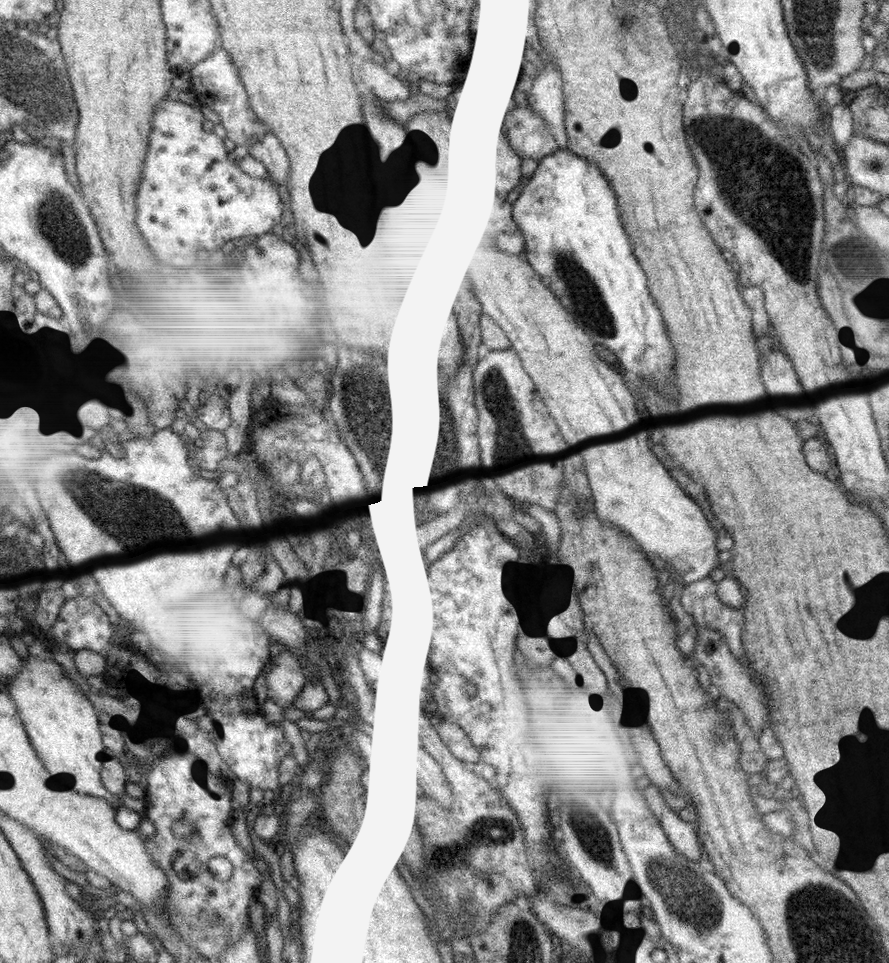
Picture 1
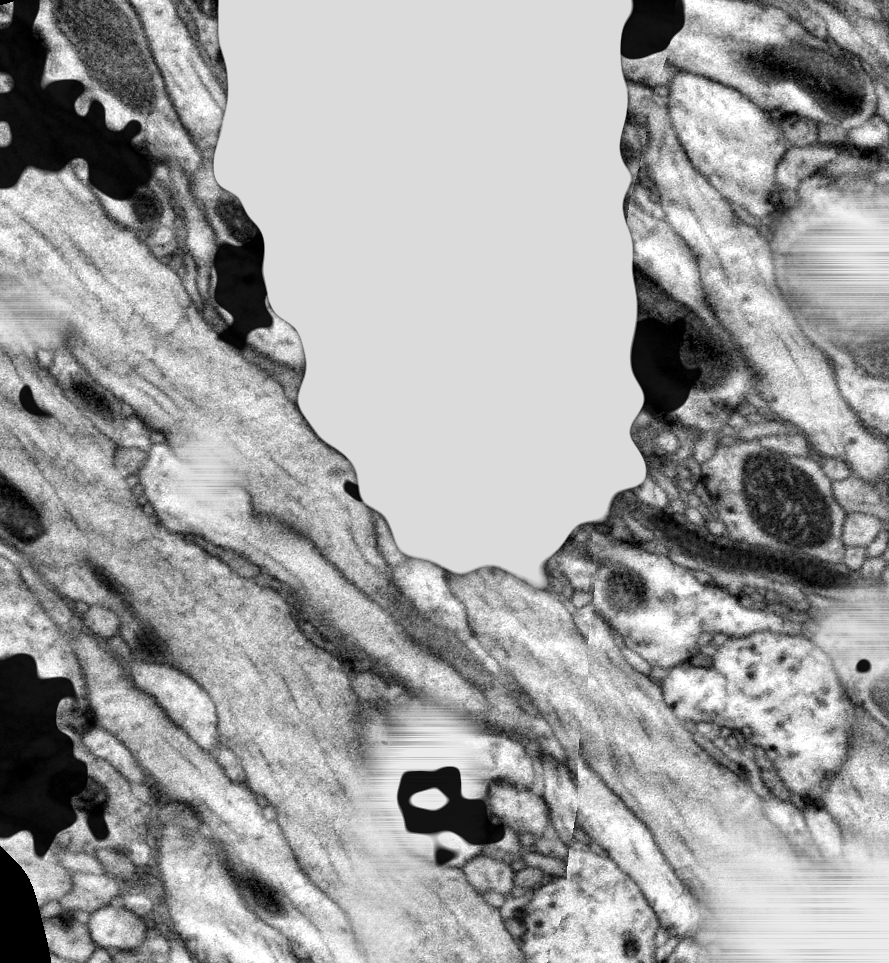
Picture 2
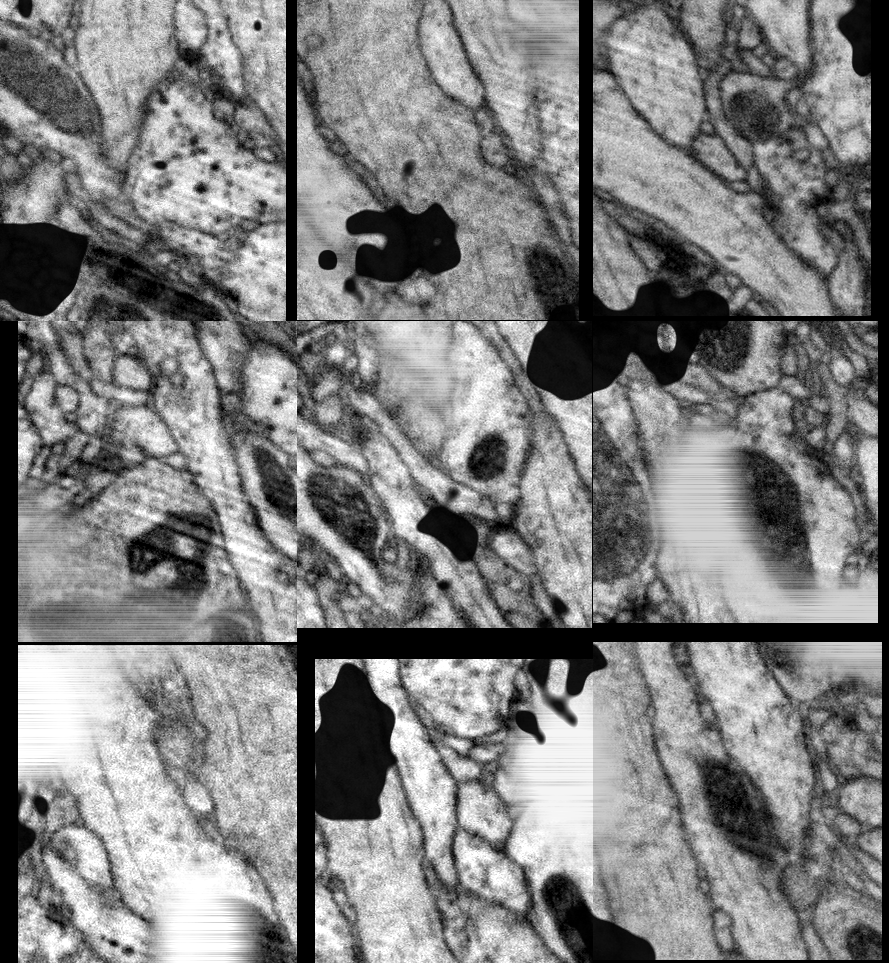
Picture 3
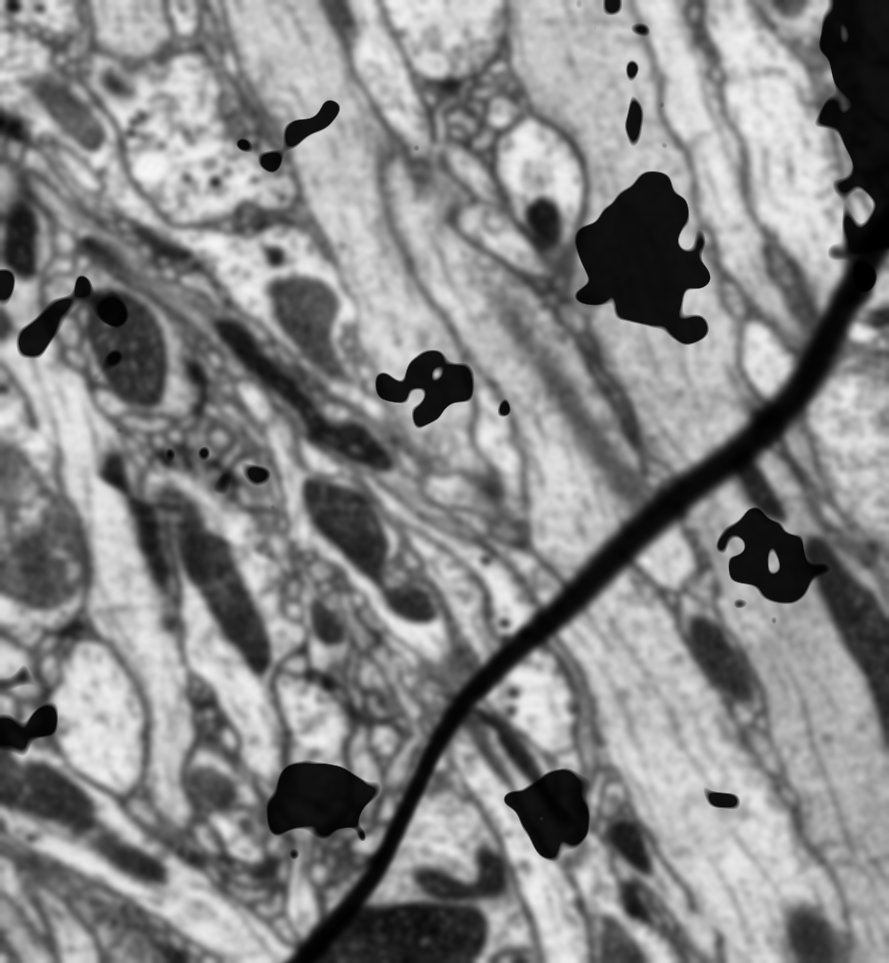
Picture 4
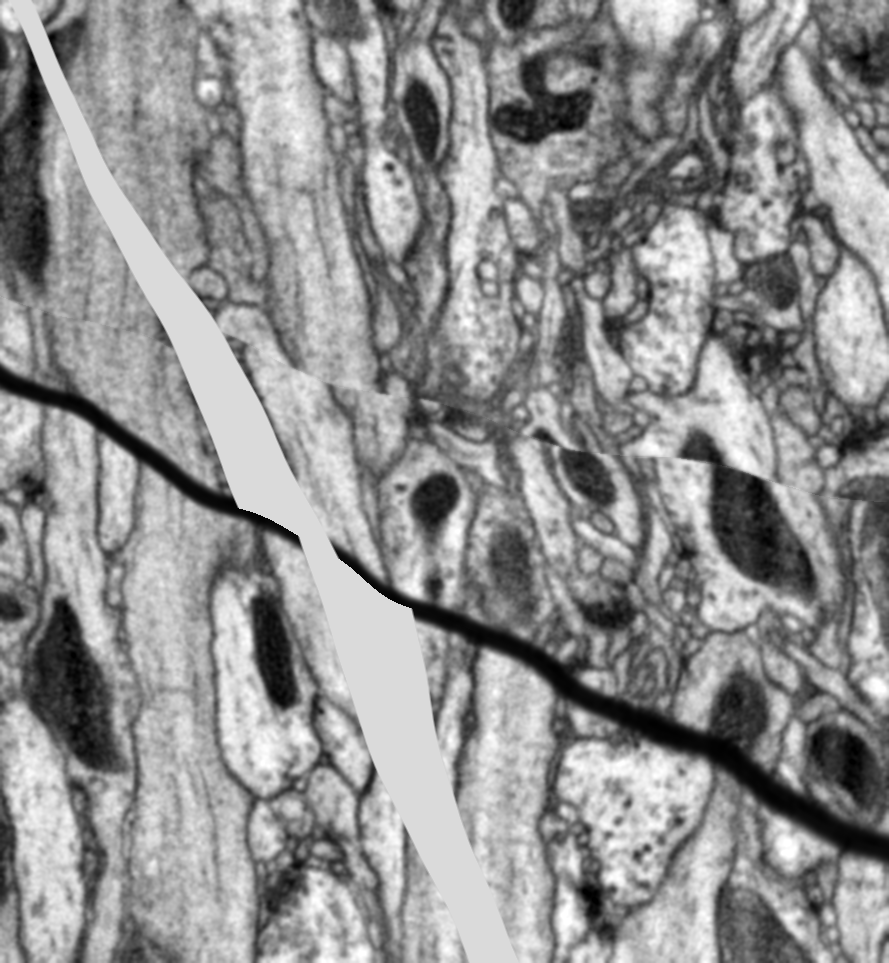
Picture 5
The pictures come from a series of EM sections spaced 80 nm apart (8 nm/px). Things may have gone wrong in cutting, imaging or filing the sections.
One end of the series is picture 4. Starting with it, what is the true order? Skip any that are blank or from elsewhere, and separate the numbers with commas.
4, 2, 3, 5, 1

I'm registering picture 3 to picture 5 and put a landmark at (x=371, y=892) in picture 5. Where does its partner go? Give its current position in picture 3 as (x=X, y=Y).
(x=420, y=727)

